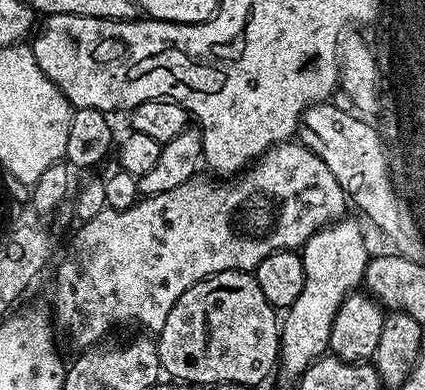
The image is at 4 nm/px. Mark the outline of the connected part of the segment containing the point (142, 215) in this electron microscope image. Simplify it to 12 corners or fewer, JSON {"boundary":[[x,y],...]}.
{"boundary":[[295,140],[72,236],[79,348],[158,332],[193,284],[298,251],[349,206]]}

